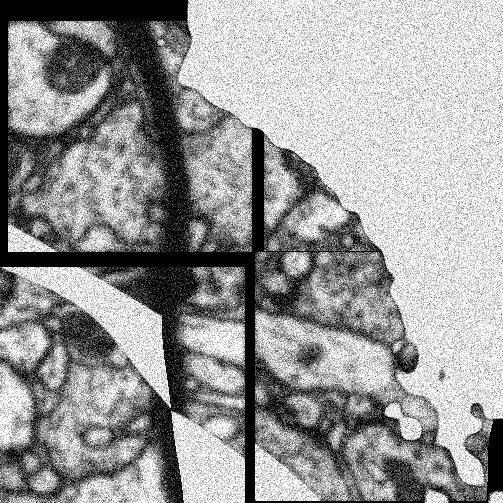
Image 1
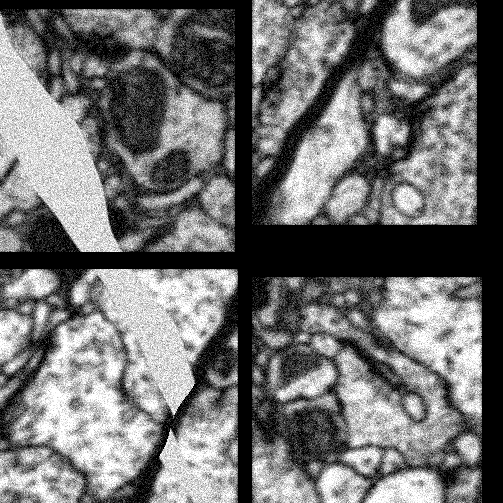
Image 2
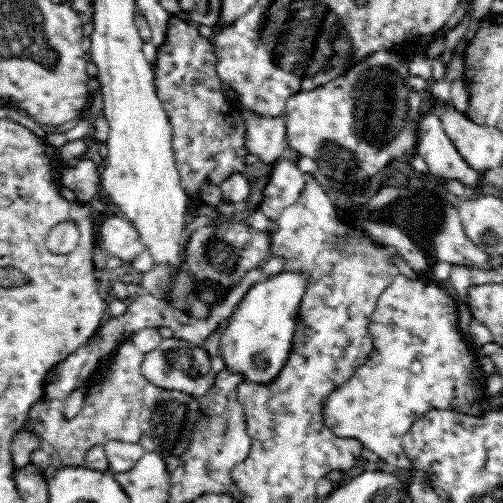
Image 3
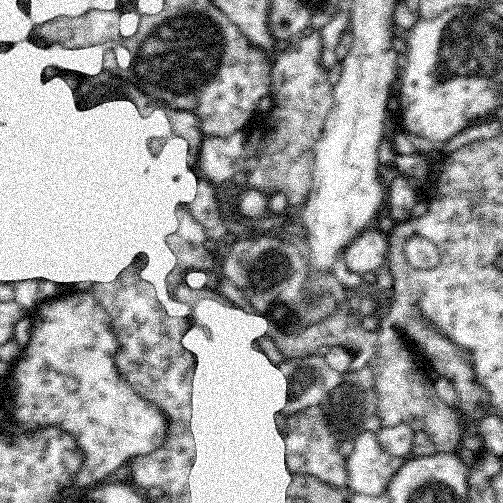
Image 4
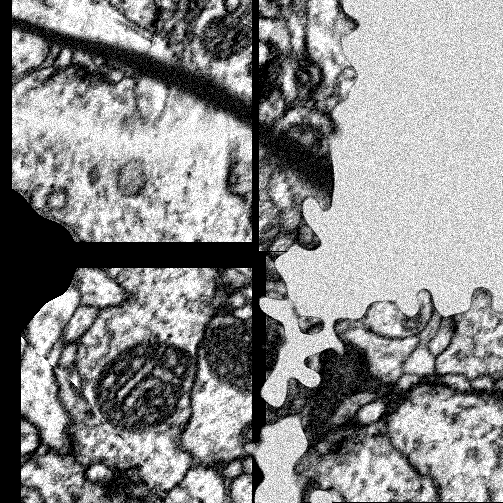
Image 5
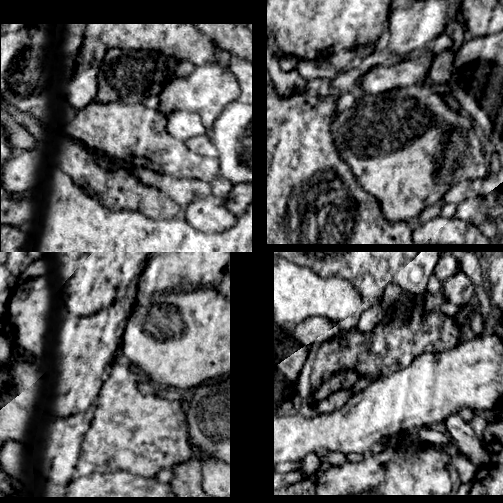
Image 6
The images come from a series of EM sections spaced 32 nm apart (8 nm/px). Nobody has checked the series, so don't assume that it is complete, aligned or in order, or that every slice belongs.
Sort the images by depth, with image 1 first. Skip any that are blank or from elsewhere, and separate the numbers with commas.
1, 2, 3, 4, 5, 6

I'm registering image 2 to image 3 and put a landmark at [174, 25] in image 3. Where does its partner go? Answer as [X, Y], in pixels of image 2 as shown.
[330, 3]

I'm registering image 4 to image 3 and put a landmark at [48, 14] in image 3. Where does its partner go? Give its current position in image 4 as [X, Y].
[438, 31]

